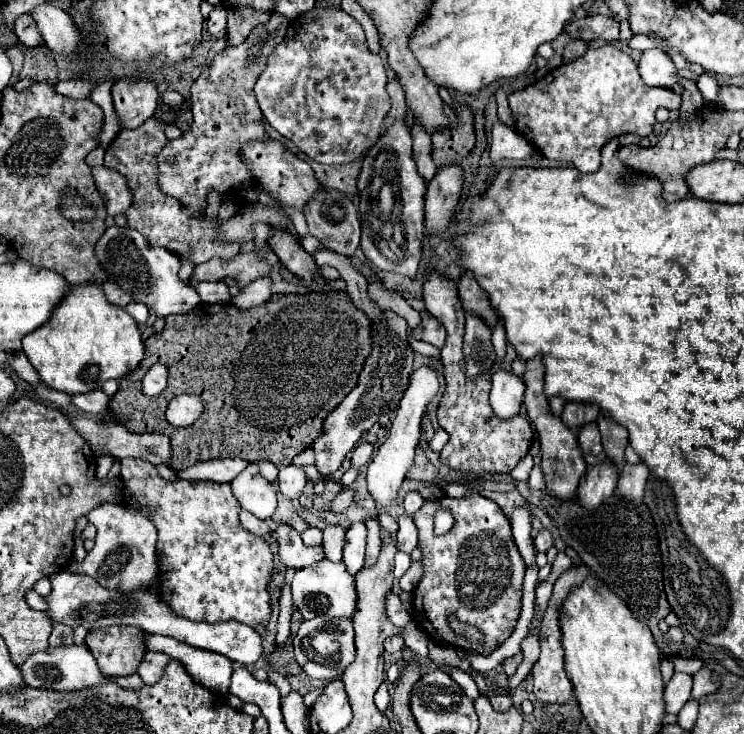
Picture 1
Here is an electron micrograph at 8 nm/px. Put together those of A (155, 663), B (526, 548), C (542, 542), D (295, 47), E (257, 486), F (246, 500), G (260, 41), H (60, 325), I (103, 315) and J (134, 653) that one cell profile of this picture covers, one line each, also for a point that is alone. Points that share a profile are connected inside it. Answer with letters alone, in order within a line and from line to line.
A
B
C
D
E F
G
H I
J

